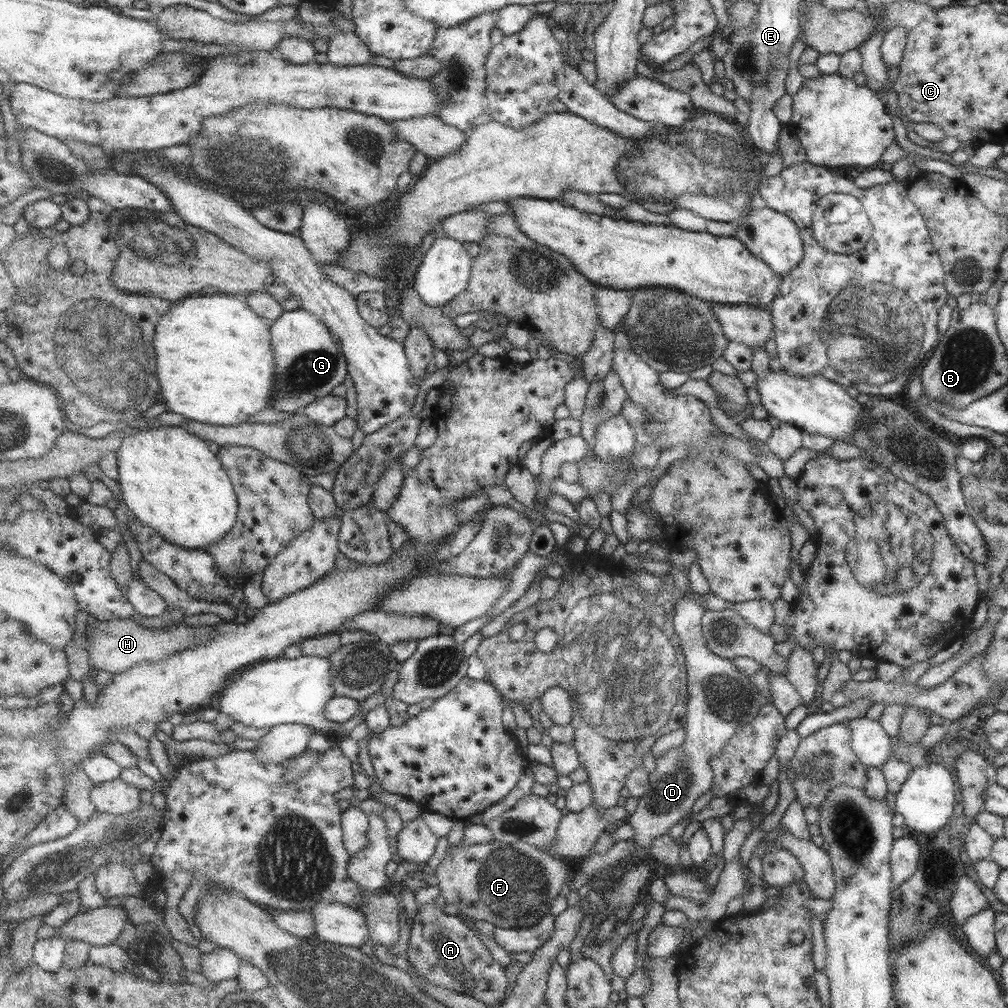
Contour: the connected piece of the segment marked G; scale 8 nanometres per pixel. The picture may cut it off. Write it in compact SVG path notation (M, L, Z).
M297 309L285 312L280 320L273 322L271 333L277 362L277 386L272 390L270 408L290 415L302 412L317 399L330 395L336 386L343 385L350 375L348 360L337 347L333 334L309 311Z

